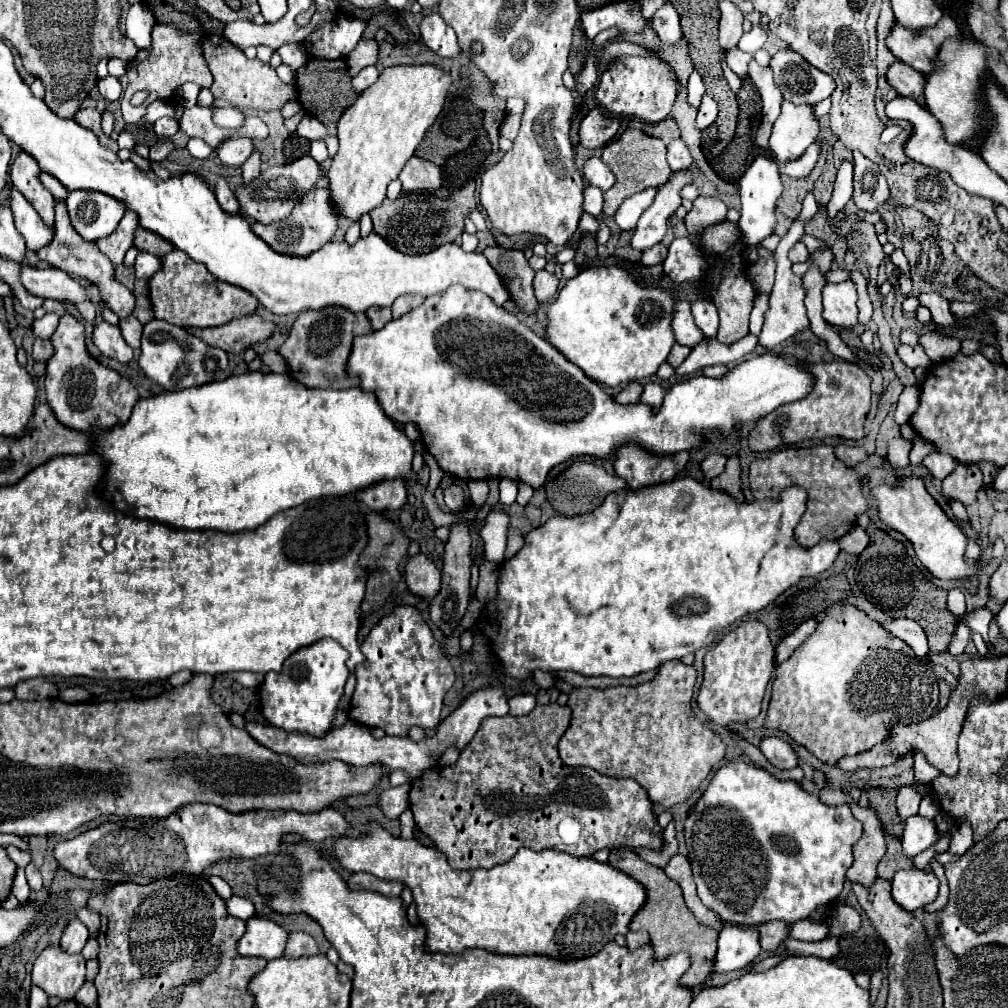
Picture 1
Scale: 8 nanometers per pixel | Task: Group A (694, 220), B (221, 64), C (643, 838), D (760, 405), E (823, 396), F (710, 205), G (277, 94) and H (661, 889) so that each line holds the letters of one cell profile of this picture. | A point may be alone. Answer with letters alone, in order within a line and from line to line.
A F
B G
C
D
E
H

